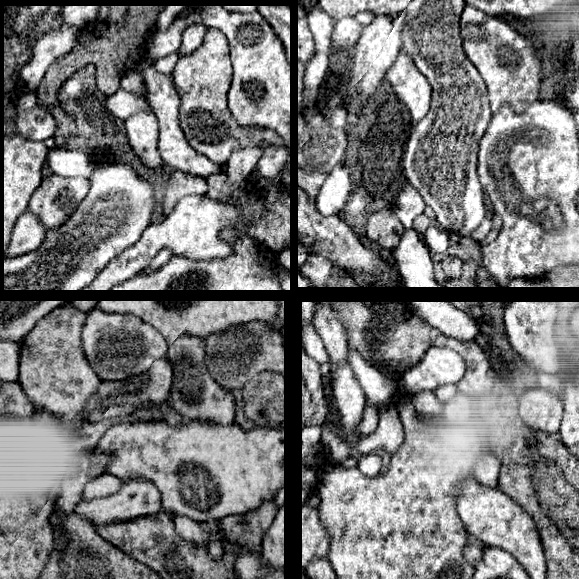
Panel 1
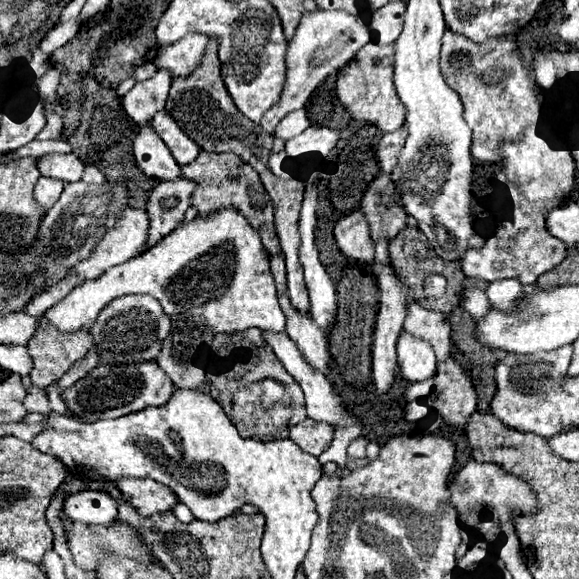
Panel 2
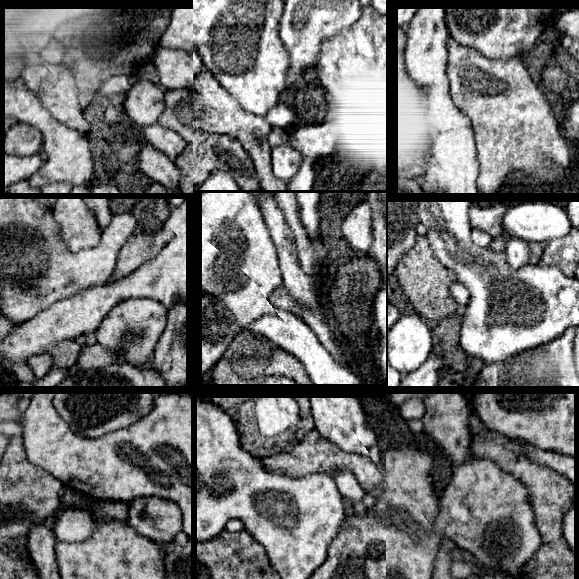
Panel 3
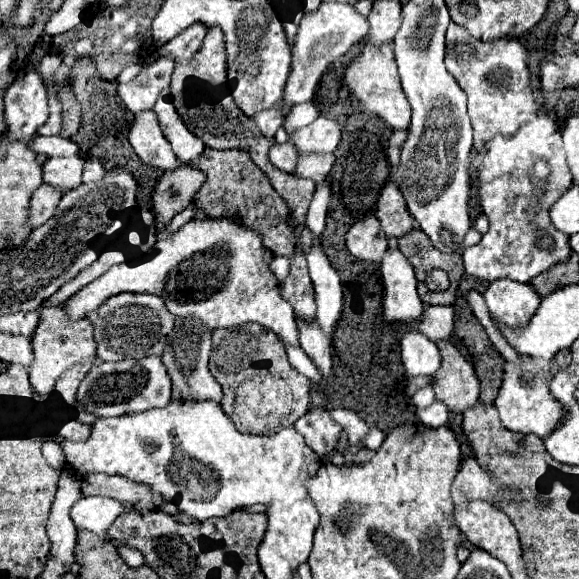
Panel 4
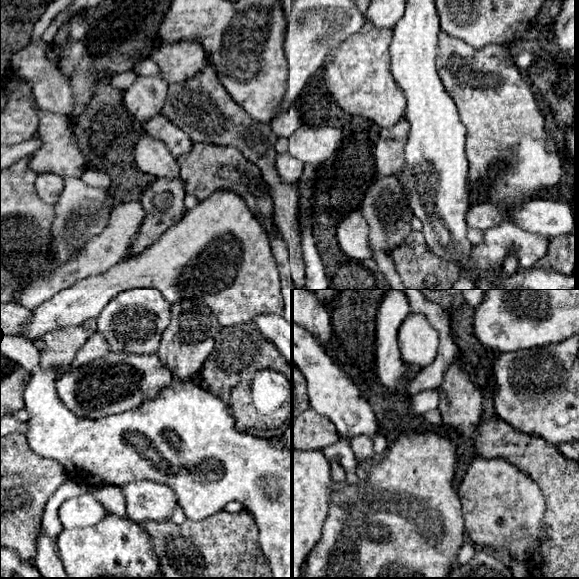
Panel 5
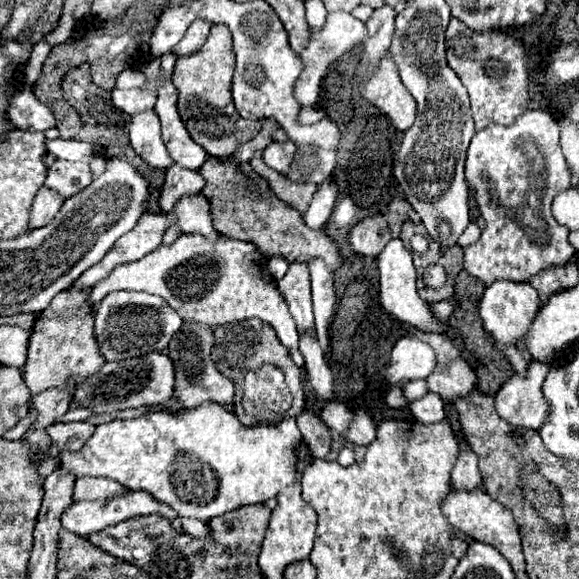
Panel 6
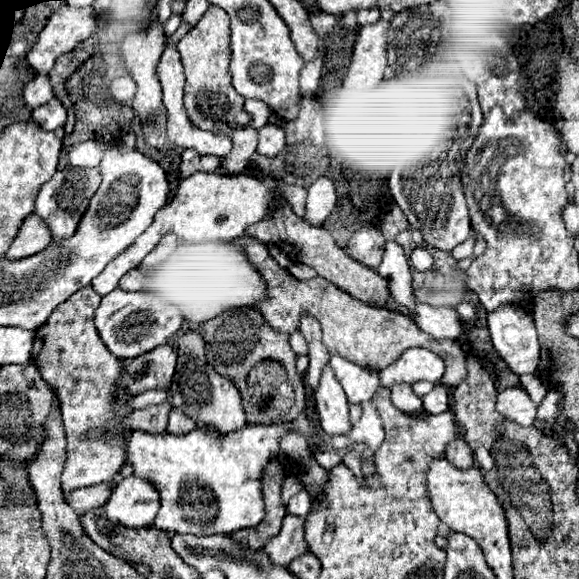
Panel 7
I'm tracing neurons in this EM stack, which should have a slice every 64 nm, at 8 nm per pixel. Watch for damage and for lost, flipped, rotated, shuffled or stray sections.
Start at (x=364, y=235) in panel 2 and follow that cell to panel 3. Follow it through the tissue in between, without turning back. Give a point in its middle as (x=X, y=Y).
(x=357, y=229)

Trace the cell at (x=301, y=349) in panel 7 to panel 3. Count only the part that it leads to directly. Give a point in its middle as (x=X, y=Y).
(x=222, y=240)

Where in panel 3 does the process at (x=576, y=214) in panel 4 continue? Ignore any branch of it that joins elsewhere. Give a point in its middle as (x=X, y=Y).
(x=540, y=222)

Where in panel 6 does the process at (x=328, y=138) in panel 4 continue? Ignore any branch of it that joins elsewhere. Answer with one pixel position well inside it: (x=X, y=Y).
(x=266, y=70)

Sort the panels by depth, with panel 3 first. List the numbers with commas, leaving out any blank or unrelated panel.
3, 5, 2, 4, 6, 1, 7

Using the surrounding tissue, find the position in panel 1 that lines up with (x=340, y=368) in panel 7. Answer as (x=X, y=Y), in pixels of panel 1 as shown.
(x=362, y=374)

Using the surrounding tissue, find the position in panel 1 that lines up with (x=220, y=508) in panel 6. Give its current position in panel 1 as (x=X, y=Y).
(x=222, y=511)

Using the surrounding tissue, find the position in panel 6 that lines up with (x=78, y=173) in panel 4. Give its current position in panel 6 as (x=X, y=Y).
(x=83, y=173)

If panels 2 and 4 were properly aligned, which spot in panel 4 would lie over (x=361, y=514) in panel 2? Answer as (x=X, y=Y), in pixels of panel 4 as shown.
(x=368, y=516)

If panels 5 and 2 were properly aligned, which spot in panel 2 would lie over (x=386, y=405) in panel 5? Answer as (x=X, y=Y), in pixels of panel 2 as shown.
(x=380, y=417)

